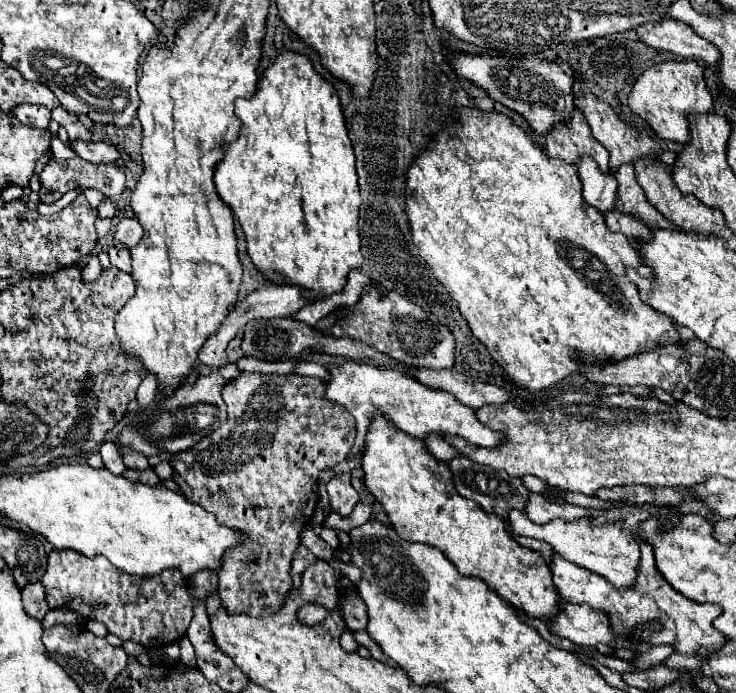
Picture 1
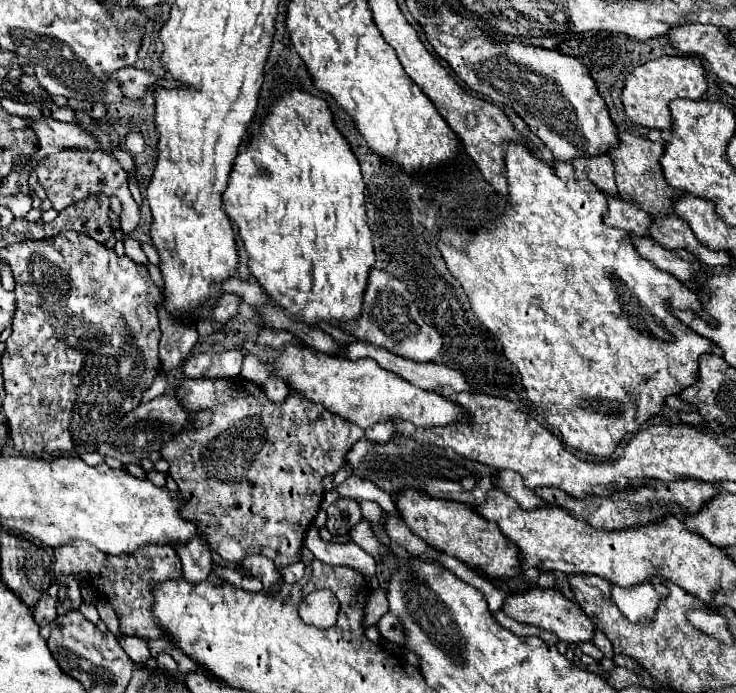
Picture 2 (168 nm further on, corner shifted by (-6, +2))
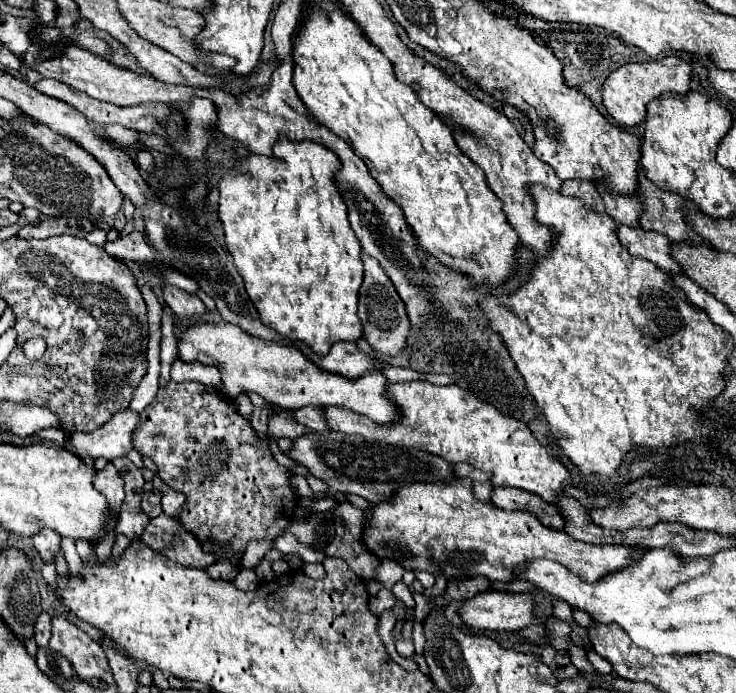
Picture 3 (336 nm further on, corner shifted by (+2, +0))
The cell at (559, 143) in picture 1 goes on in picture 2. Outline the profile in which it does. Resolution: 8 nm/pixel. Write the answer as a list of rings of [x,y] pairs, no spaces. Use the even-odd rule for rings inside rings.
[[[608,154],[592,156],[592,158],[576,158],[576,160],[570,160],[570,162],[556,160],[554,170],[556,170],[556,174],[560,178],[566,178],[566,176],[586,176],[602,192],[616,194],[614,168],[612,168],[612,158]]]

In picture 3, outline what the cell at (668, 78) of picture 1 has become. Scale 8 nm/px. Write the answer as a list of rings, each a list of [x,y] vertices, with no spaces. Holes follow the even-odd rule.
[[[666,56],[662,60],[648,60],[648,62],[636,62],[636,64],[624,64],[616,68],[602,84],[602,104],[606,106],[608,114],[620,124],[620,126],[636,126],[644,122],[646,106],[650,98],[656,98],[662,92],[678,92],[686,94],[690,90],[690,76],[692,66],[690,62],[678,58],[678,56]]]

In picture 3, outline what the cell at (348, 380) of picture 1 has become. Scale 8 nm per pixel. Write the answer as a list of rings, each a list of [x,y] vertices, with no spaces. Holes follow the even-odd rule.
[[[198,322],[188,326],[178,338],[178,358],[182,362],[202,362],[216,366],[222,376],[222,392],[226,398],[240,394],[260,394],[266,402],[280,408],[302,408],[302,406],[344,406],[358,414],[368,416],[378,424],[394,422],[400,414],[394,402],[388,402],[384,390],[388,380],[370,370],[356,382],[346,382],[338,374],[320,370],[306,354],[294,346],[284,346],[272,340],[262,340],[240,330],[228,322]]]

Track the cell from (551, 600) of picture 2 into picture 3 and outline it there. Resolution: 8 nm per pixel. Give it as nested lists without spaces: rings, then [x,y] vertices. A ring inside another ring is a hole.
[[[486,590],[476,594],[474,598],[464,600],[458,608],[458,616],[466,628],[472,630],[504,630],[504,632],[518,632],[528,624],[534,624],[528,614],[532,612],[532,602],[528,602],[528,594],[510,592],[510,590]]]

